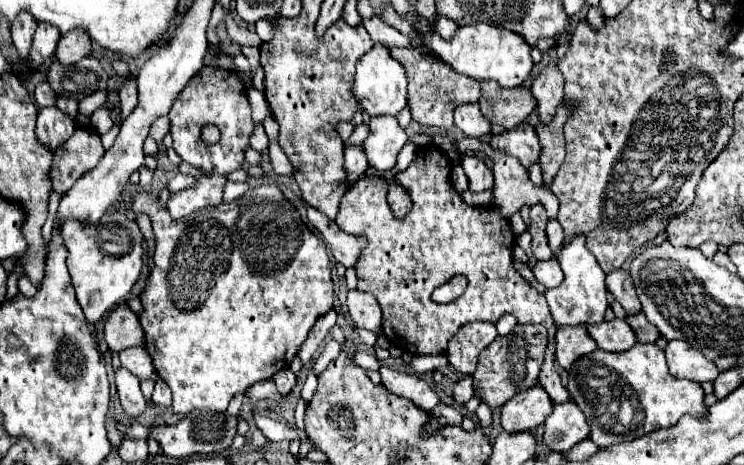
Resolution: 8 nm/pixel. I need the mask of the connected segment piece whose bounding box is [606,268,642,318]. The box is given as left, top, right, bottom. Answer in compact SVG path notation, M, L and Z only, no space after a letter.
M624 268L610 272L610 274L606 276L606 286L608 286L608 290L614 294L614 298L622 304L622 308L626 310L626 318L628 318L628 316L634 316L636 312L642 312L642 308L640 308L640 298L636 296L632 278L630 278L630 274L628 274Z

